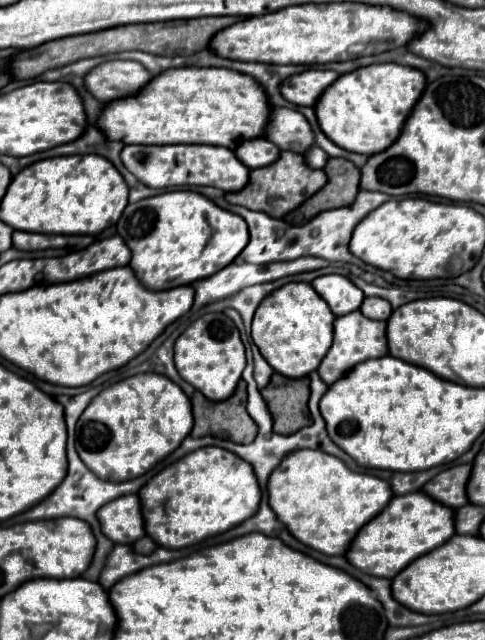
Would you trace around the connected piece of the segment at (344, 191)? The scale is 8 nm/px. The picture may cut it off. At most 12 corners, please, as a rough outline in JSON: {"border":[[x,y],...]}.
{"border":[[330,158],[328,184],[284,216],[306,224],[324,210],[350,206],[360,192],[360,170]]}

